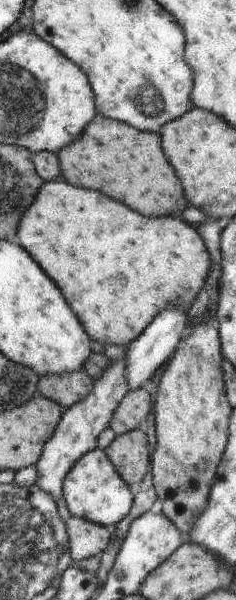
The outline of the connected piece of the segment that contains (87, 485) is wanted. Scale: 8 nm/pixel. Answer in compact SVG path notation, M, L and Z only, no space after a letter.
M98 447L86 454L67 474L63 482L63 498L72 517L85 518L105 527L118 525L131 512L135 500L128 482L116 472L106 453Z

